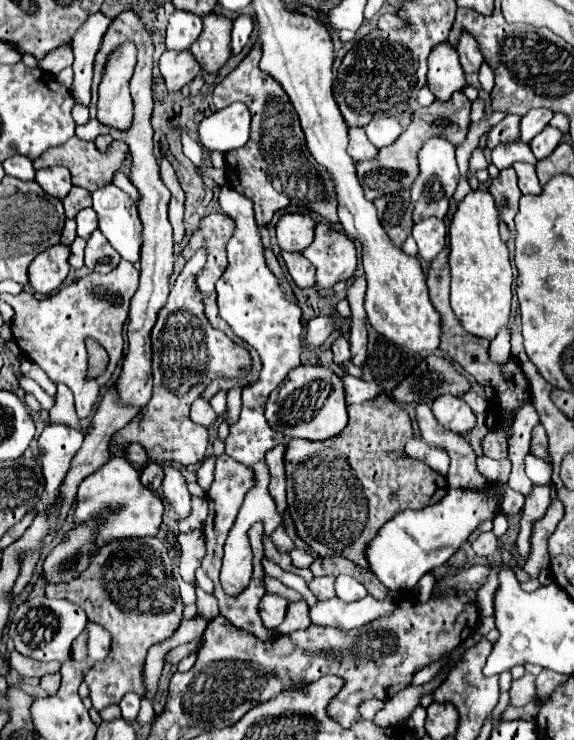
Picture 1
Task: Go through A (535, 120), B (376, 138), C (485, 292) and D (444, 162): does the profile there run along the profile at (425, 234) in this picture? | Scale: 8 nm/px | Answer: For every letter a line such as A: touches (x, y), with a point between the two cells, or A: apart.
A: apart
B: apart
C: touches (447, 234)
D: touches (427, 218)

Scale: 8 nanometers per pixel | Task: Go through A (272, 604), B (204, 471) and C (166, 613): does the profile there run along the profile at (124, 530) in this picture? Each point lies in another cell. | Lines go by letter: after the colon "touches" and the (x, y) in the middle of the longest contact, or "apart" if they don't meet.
A: apart
B: apart
C: touches (133, 537)

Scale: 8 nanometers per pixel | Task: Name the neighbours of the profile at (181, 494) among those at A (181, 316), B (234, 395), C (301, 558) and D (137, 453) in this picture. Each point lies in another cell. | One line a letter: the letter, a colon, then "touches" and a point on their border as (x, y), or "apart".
A: touches (173, 463)
B: apart
C: apart
D: apart

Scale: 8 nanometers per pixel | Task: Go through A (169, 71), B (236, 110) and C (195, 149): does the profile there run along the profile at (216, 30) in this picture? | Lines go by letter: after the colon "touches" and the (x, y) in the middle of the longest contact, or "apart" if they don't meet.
A: touches (196, 60)
B: apart
C: apart

